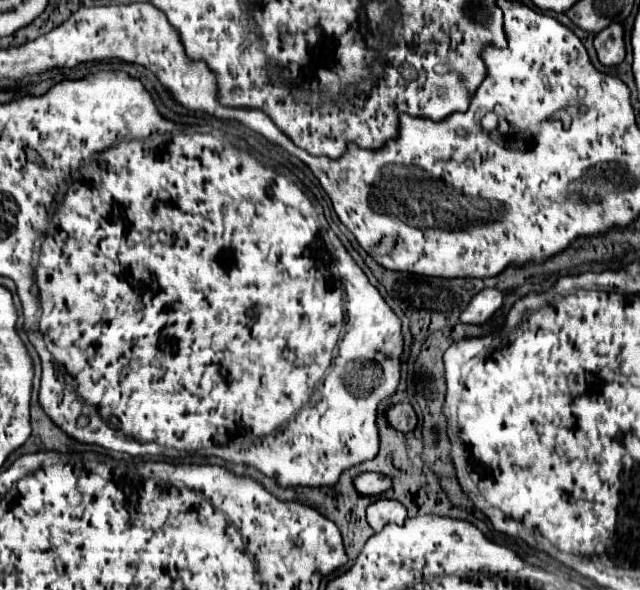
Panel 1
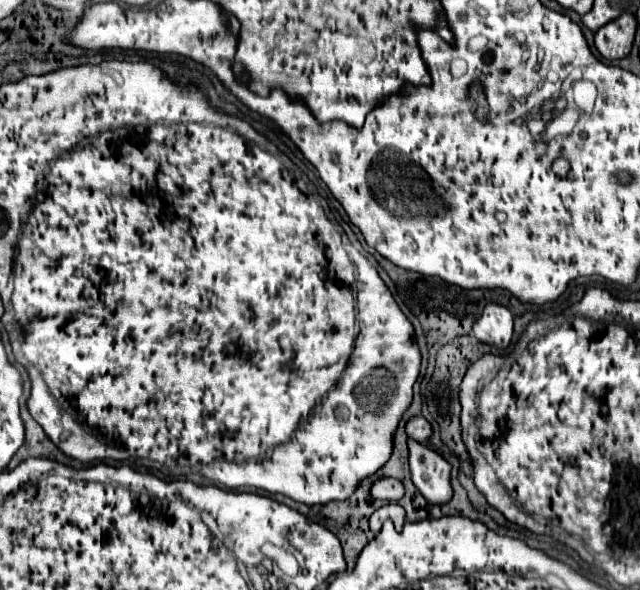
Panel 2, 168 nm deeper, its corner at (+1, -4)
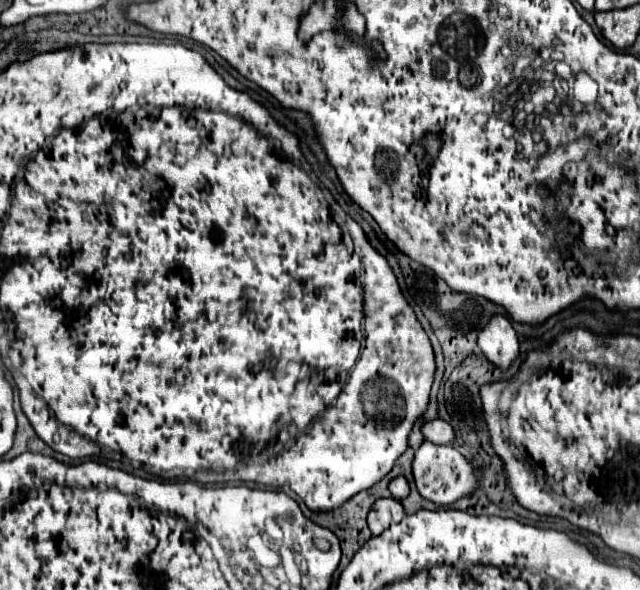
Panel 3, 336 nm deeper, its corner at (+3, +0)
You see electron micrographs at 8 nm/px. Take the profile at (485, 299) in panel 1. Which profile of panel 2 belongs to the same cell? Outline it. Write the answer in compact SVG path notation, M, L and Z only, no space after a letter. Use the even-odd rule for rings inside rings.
M486 304L482 316L474 322L472 332L480 342L506 348L512 340L512 314L506 306L502 304Z

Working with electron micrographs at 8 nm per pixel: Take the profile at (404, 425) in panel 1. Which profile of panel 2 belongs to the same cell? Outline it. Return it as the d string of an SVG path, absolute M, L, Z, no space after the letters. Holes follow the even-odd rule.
M414 416L406 422L406 434L410 438L418 440L420 444L428 444L428 438L432 434L432 426L422 416Z

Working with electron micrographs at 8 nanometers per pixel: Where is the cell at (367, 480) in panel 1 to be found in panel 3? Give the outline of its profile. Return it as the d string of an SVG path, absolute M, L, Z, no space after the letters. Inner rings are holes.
M402 476L394 478L394 480L390 482L390 492L392 492L392 496L394 496L394 498L398 498L398 500L406 498L406 496L410 494L410 486L408 486L408 480L404 480Z

